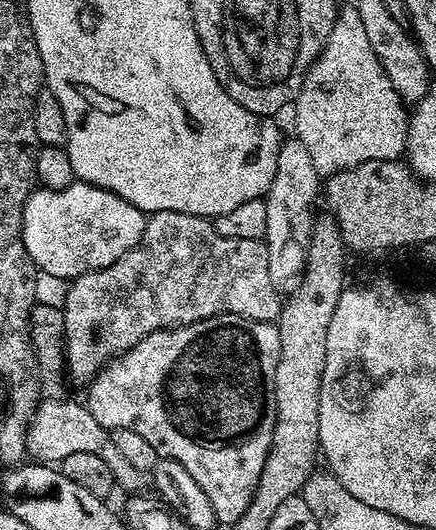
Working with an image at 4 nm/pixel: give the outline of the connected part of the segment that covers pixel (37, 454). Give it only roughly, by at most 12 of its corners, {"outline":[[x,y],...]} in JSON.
{"outline":[[44,399],[27,454],[61,462],[97,454],[124,493],[145,480],[82,403]]}

